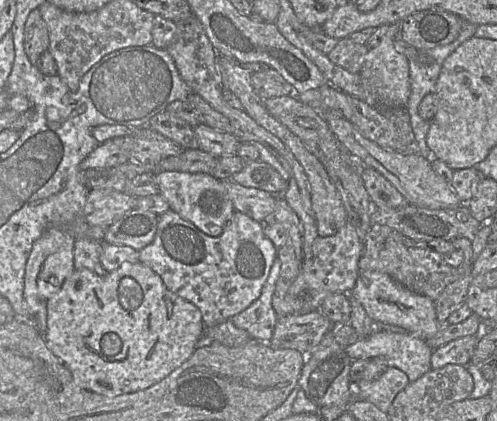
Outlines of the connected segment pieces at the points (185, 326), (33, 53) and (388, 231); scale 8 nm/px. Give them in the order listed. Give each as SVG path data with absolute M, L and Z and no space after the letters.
M123 263L118 269L98 276L88 269L75 269L62 284L60 290L46 302L47 320L44 338L49 350L59 358L81 388L107 397L145 390L167 377L181 366L202 343L205 326L200 310L191 302L167 289L161 277L142 263Z
M38 9L27 17L24 28L24 50L29 61L36 65L39 57L49 47L49 31Z
M377 223L371 224L364 238L364 250L359 261L359 272L373 270L388 274L407 289L425 295L435 301L447 285L459 275L459 267L448 265L443 256L434 251L419 247L409 247L403 242L403 235L398 231Z

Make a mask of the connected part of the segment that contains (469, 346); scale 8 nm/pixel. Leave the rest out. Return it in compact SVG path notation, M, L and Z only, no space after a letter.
M477 334L465 336L434 349L431 356L431 369L438 369L447 364L466 366L472 363L471 358L479 338Z

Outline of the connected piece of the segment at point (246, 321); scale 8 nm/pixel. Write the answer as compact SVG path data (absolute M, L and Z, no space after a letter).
M276 257L260 297L248 308L230 319L236 327L247 331L257 341L268 343L278 321L278 316L272 306L272 297L280 275L281 265L281 260Z

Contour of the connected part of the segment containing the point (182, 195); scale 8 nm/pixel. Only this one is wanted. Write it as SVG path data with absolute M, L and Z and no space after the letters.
M166 171L155 175L159 194L167 201L170 210L191 222L200 231L211 237L222 234L226 223L235 213L232 201L224 184L210 174Z

